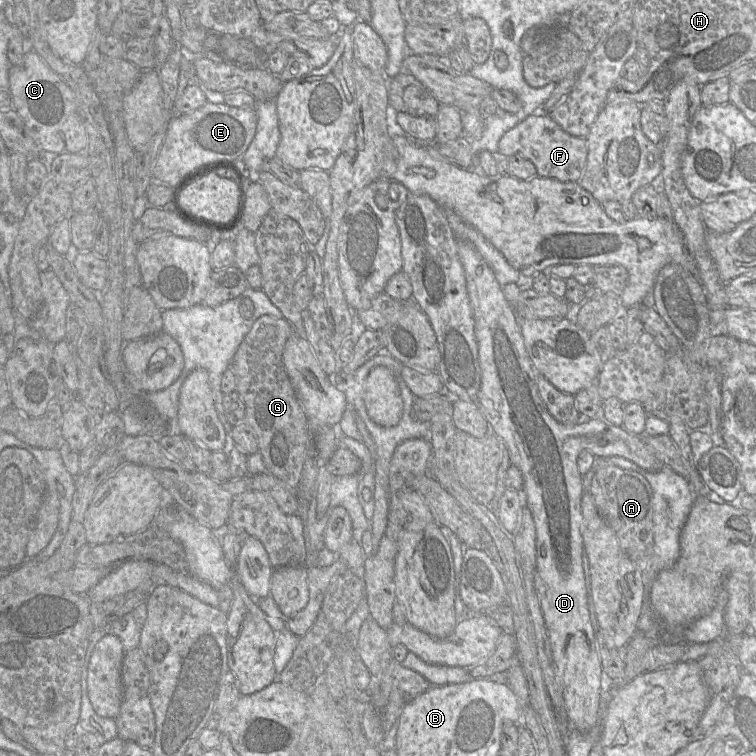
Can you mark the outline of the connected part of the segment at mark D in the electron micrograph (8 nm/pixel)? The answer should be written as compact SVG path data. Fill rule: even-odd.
M458 241L457 246L458 256L465 272L478 344L481 384L477 403L490 425L491 433L495 434L504 444L511 465L516 466L522 474L524 504L530 510L536 528L535 588L549 633L555 662L555 674L563 687L565 720L568 719L580 732L588 732L594 727L598 717L603 668L590 618L582 565L584 545L581 499L584 487L577 459L581 451L588 450L597 458L624 457L649 472L658 471L666 465L656 457L652 448L643 441L642 436L631 434L622 426L615 426L607 422L602 416L581 420L572 426L563 425L551 416L538 391L540 373L533 366L527 354L519 318L512 305L505 298L503 287L495 278L493 270L475 248L463 241Z

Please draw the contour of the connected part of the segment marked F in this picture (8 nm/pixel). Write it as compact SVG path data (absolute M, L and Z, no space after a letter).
M547 113L529 115L499 140L498 155L510 157L520 154L536 167L537 176L556 179L560 182L578 182L584 172L587 160L585 138L574 137L565 132Z

